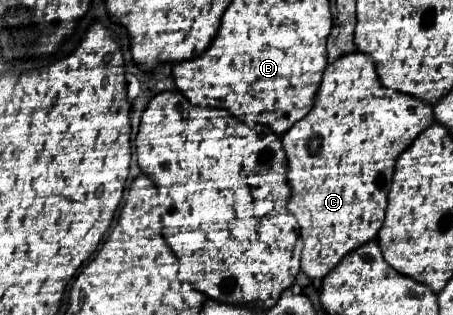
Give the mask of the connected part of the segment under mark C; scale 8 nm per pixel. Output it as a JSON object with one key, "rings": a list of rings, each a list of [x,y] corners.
{"rings":[[[355,51],[327,65],[313,109],[281,137],[287,155],[287,183],[291,187],[287,209],[299,221],[299,235],[305,243],[301,271],[307,277],[323,279],[349,251],[377,237],[385,219],[395,161],[431,123],[435,123],[431,105],[401,91],[385,89],[377,79],[375,63],[369,55]]]}

